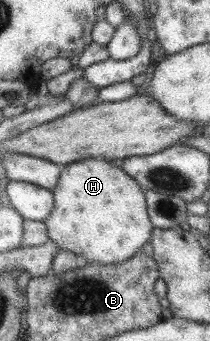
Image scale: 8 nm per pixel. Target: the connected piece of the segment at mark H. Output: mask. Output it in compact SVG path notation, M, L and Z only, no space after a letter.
M80 159L61 168L56 185L51 190L53 208L44 219L47 238L51 239L58 250L69 251L78 255L81 263L111 263L130 259L142 250L142 245L151 238L153 225L150 223L143 190L129 175L118 166L104 159Z

